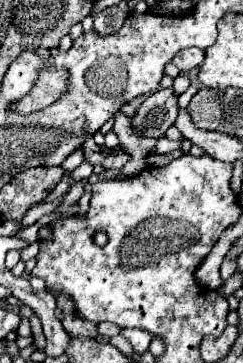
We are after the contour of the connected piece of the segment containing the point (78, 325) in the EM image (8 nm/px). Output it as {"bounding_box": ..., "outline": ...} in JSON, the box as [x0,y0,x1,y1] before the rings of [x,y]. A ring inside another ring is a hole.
{"bounding_box":[61,313,97,339],"outline":[[[75,313],[65,317],[61,323],[63,323],[63,329],[69,333],[69,337],[89,337],[89,339],[93,339],[97,335],[97,325],[87,323],[85,319],[81,319]]]}

